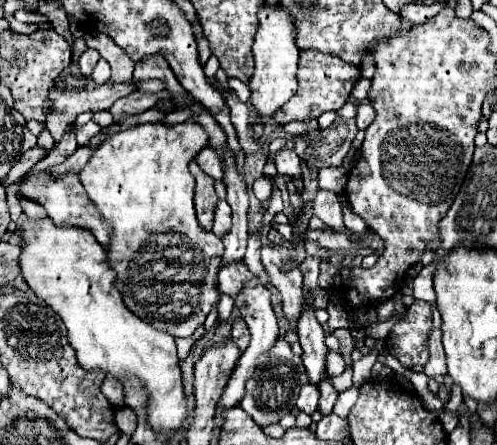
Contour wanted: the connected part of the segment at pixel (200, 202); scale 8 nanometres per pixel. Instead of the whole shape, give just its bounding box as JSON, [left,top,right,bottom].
[189,162,217,230]

